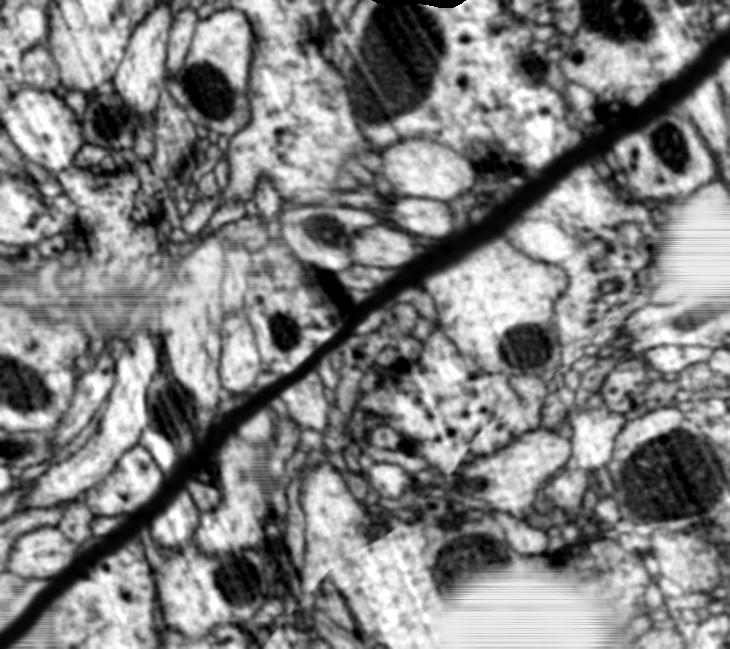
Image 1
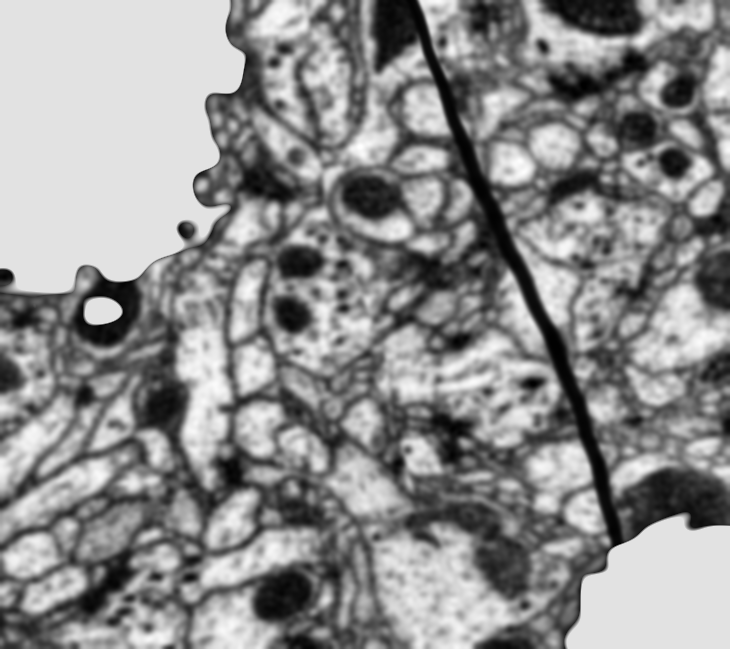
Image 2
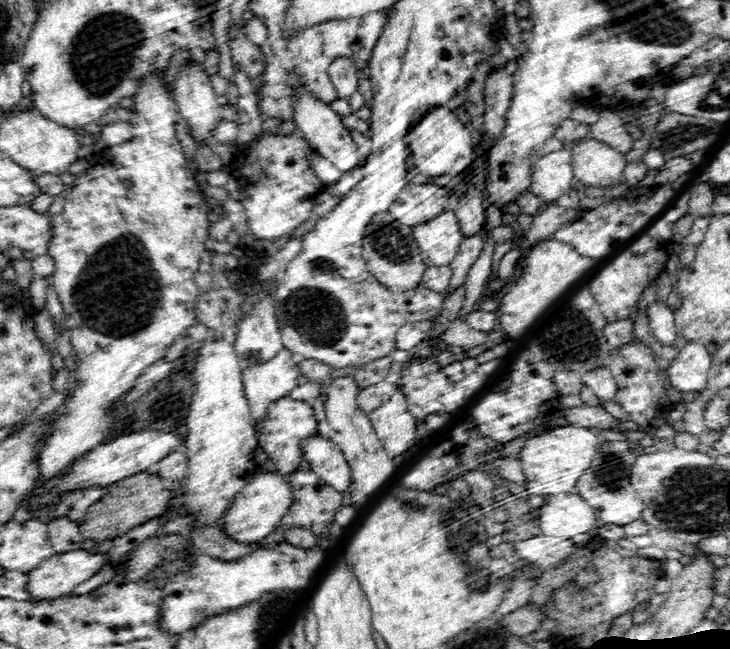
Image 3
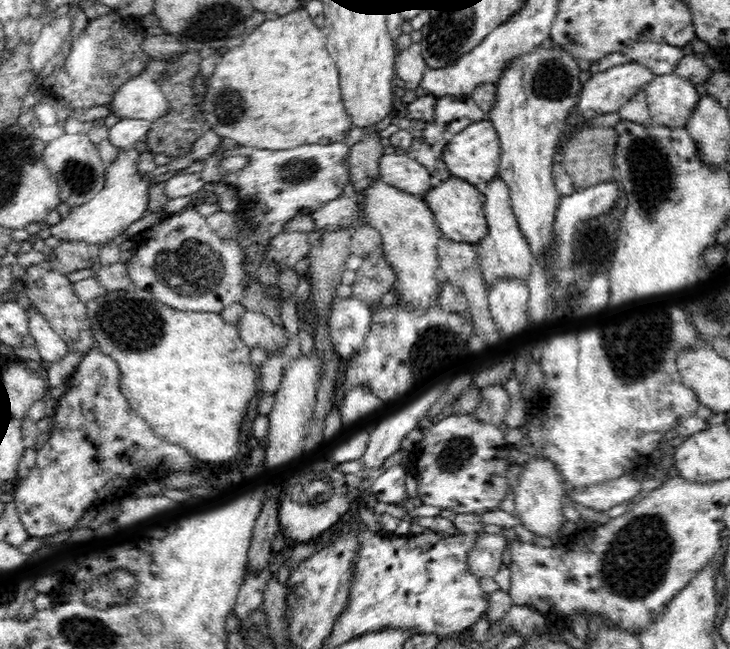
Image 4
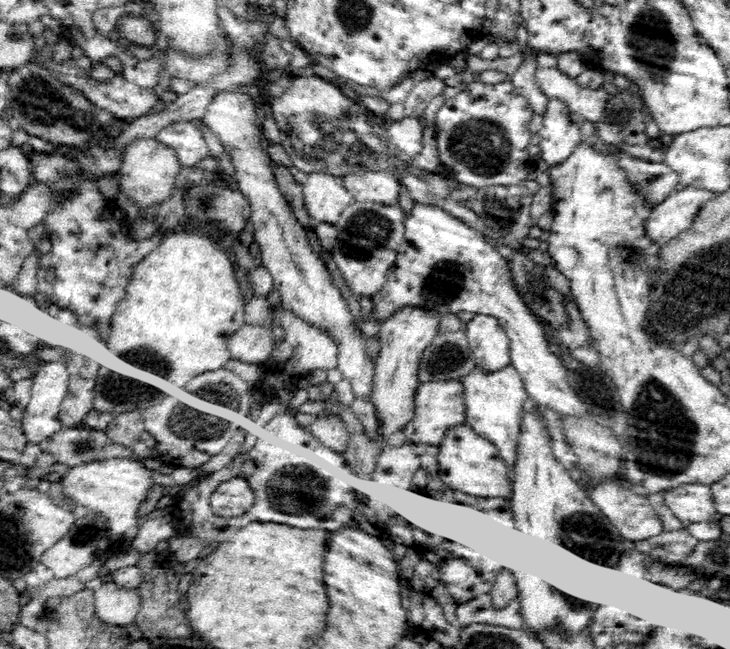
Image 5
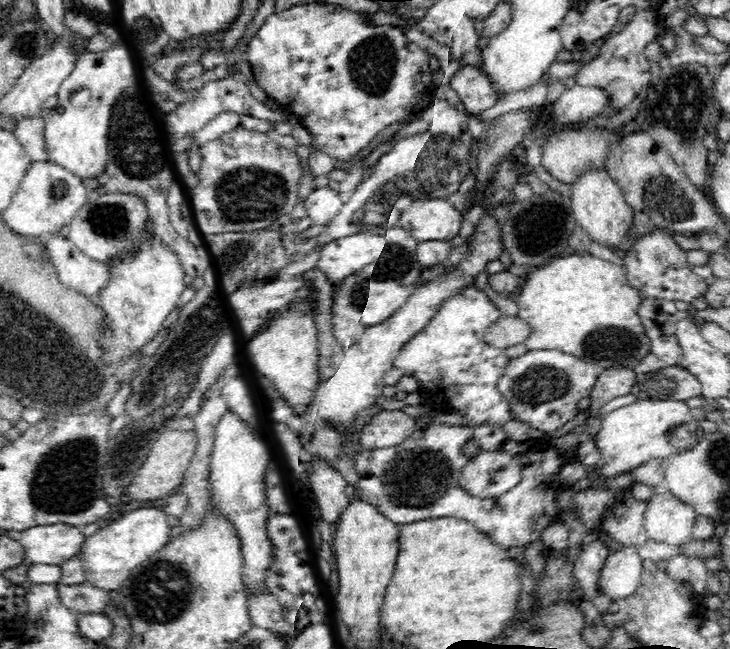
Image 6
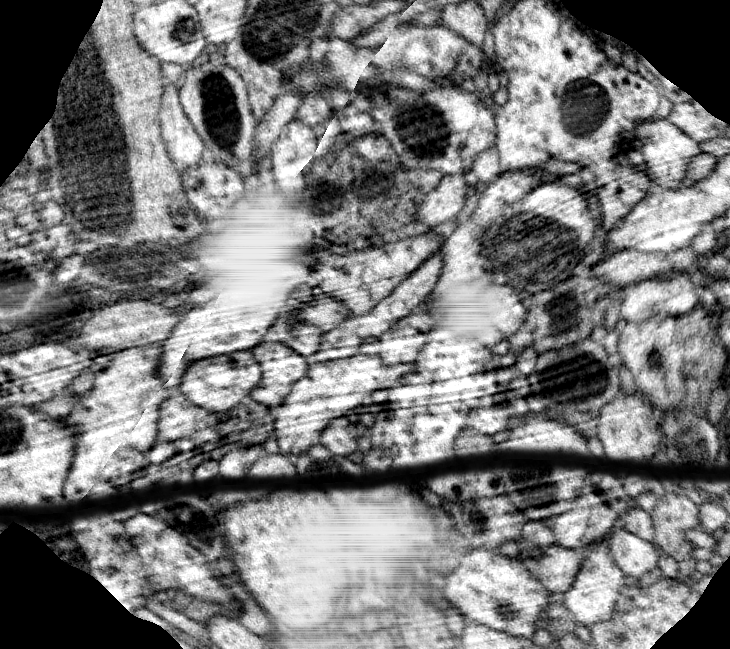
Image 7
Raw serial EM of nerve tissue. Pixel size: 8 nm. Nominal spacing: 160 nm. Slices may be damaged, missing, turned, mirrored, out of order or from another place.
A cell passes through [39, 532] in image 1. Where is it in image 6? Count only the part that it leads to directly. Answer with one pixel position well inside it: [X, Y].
[47, 545]

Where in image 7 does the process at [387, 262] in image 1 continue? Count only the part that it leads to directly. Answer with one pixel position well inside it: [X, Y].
[502, 305]

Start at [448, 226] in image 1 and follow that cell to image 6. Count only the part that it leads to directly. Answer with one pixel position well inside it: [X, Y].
[343, 257]

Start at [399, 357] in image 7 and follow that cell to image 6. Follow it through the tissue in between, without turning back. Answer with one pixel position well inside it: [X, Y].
[384, 272]

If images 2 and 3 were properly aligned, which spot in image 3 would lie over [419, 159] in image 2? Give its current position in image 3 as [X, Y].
[427, 194]

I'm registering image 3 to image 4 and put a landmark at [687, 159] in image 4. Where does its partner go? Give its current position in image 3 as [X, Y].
[28, 490]

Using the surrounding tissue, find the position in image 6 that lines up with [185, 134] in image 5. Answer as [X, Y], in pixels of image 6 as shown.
[549, 145]

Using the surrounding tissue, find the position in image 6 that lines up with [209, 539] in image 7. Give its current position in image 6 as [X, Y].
[385, 632]

